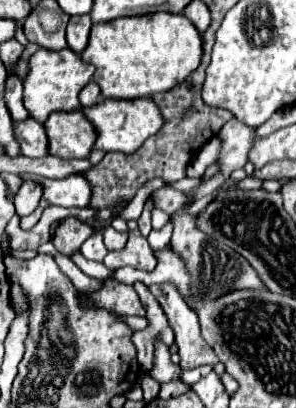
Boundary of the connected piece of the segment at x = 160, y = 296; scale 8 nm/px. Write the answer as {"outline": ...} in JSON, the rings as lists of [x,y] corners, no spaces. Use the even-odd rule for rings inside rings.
{"outline":[[[167,282],[151,285],[149,290],[161,304],[169,320],[169,326],[175,332],[175,344],[179,346],[179,356],[181,356],[179,366],[183,370],[189,370],[201,364],[217,364],[219,362],[217,354],[201,336],[197,314],[185,304],[183,298],[179,298],[179,290],[175,290],[175,286]]]}

